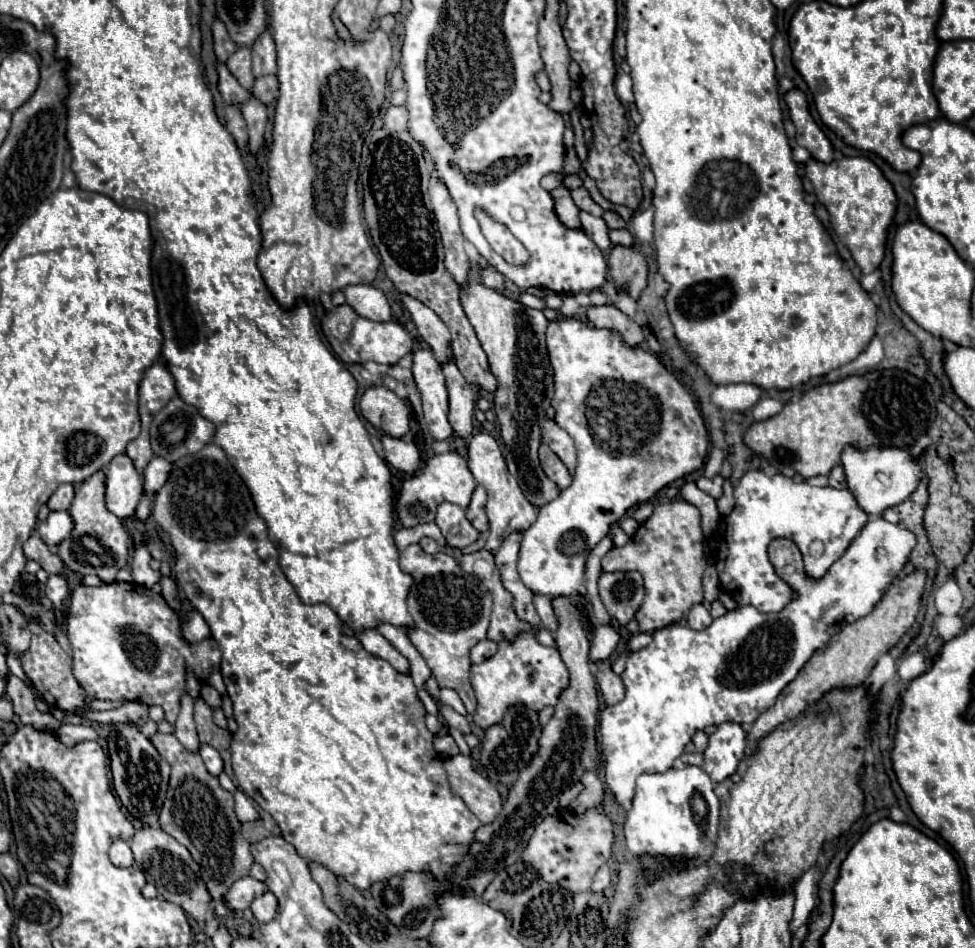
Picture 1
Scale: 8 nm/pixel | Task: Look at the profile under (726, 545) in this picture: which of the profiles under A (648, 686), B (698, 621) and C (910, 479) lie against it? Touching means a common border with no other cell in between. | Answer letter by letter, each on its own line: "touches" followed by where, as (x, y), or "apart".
A: touches (803, 568)
B: apart
C: touches (857, 502)

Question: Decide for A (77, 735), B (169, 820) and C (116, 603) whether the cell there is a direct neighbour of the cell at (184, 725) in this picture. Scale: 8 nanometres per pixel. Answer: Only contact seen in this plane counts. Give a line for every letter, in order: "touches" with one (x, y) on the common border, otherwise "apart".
A: apart
B: touches (183, 745)
C: touches (179, 709)

